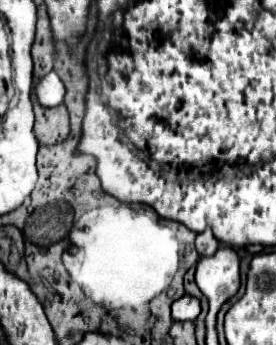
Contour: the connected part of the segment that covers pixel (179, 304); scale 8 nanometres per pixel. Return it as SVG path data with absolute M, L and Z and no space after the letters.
M184 295L172 303L174 321L194 321L200 315L200 301L192 295Z

